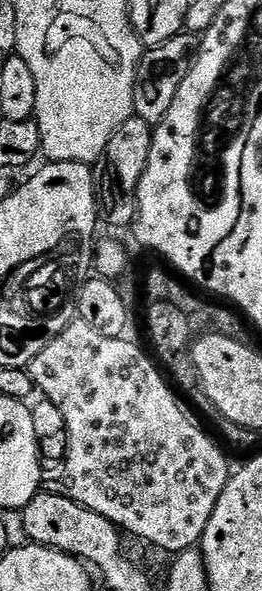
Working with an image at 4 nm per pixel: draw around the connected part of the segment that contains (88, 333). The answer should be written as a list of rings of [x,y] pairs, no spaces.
[[[82,320],[75,321],[70,323],[64,331],[61,329],[56,338],[50,340],[50,344],[46,344],[46,348],[42,348],[42,352],[38,352],[38,356],[34,356],[32,363],[26,367],[26,374],[36,381],[37,388],[48,397],[49,404],[60,413],[60,418],[64,421],[63,497],[80,506],[90,508],[90,512],[98,512],[98,516],[106,516],[106,520],[119,526],[125,535],[133,534],[134,537],[141,538],[142,541],[149,542],[150,545],[157,546],[160,550],[165,550],[168,556],[175,556],[183,550],[199,547],[200,538],[206,532],[206,524],[210,524],[210,516],[214,516],[218,496],[222,496],[230,477],[228,458],[220,451],[221,443],[215,437],[212,439],[202,427],[192,423],[191,416],[184,411],[183,404],[176,399],[177,391],[170,385],[169,379],[162,373],[161,367],[150,357],[147,349],[144,351],[142,347],[127,342],[127,337],[124,336],[119,338],[102,336],[102,332],[96,327],[86,324]]]

